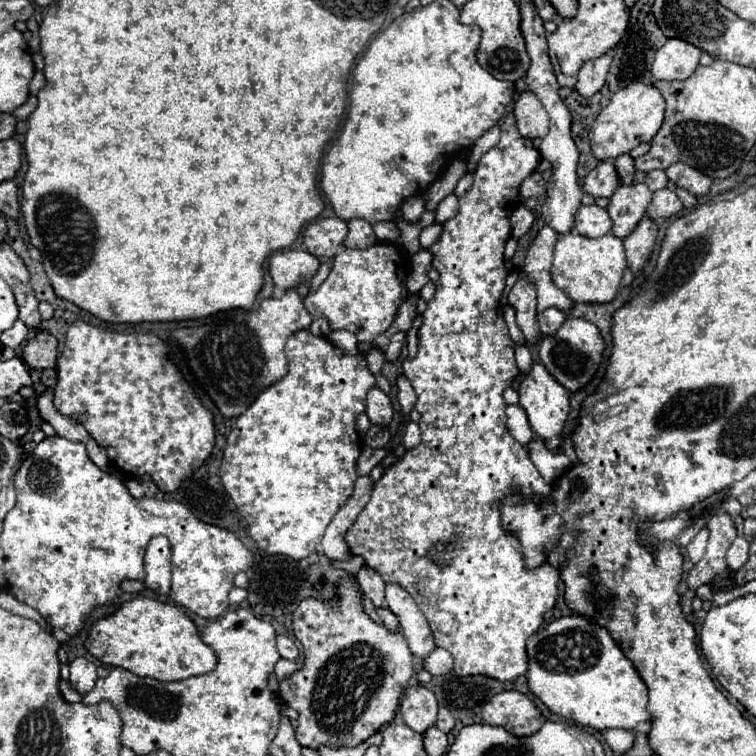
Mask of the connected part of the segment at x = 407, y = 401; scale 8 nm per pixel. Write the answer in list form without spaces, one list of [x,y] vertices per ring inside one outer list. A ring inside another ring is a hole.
[[[402,374],[396,378],[396,386],[398,386],[398,402],[402,406],[402,412],[404,412],[404,420],[408,422],[408,414],[410,410],[414,408],[416,404],[416,392],[412,388],[412,382]]]

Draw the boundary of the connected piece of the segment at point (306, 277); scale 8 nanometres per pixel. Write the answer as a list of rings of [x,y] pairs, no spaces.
[[[280,250],[268,260],[268,272],[282,290],[296,288],[300,282],[310,282],[318,266],[318,258],[306,250]]]

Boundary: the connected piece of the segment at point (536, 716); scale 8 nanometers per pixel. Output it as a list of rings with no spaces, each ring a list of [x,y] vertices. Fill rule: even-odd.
[[[516,690],[492,696],[482,708],[482,720],[490,726],[502,726],[514,736],[530,736],[546,722],[536,704]]]

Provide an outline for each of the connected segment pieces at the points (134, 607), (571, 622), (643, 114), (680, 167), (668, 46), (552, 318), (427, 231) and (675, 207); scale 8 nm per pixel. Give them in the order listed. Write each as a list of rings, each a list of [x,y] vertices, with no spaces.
[[[136,596],[110,616],[96,620],[88,630],[84,648],[106,666],[118,666],[136,676],[148,676],[160,682],[200,676],[216,666],[212,648],[200,640],[194,622],[180,608],[144,596]]]
[[[562,616],[548,626],[540,628],[536,634],[532,634],[526,642],[528,652],[528,686],[530,692],[544,702],[544,706],[566,720],[572,720],[582,726],[590,726],[596,730],[608,730],[608,728],[622,728],[622,730],[634,730],[636,724],[648,722],[650,714],[646,712],[648,704],[648,690],[636,670],[632,668],[632,662],[624,658],[618,644],[608,636],[606,628],[600,628],[592,624],[588,618],[582,616]]]
[[[632,82],[630,86],[618,90],[610,104],[596,116],[590,128],[590,148],[598,160],[614,160],[620,154],[628,154],[640,142],[650,142],[662,126],[664,118],[664,98],[654,86],[644,82]]]
[[[684,162],[672,164],[668,168],[668,178],[670,178],[670,182],[674,182],[676,186],[688,190],[694,196],[704,196],[712,186],[712,178],[704,176],[702,172],[698,172],[696,168],[692,168]]]
[[[670,38],[656,52],[656,60],[652,64],[652,76],[656,80],[686,80],[698,66],[702,50],[684,42]]]
[[[546,308],[544,312],[538,314],[538,324],[540,324],[540,332],[542,334],[552,334],[556,332],[556,328],[560,328],[560,324],[566,320],[566,314],[558,308]]]
[[[430,224],[430,226],[426,226],[426,228],[422,230],[422,234],[420,234],[420,244],[422,244],[422,248],[430,248],[430,246],[438,240],[440,230],[442,230],[440,224]]]
[[[662,188],[662,190],[656,190],[654,192],[654,198],[648,206],[648,216],[650,218],[670,218],[674,214],[678,214],[682,210],[682,202],[680,198],[676,196],[676,192],[668,190],[668,188]]]

